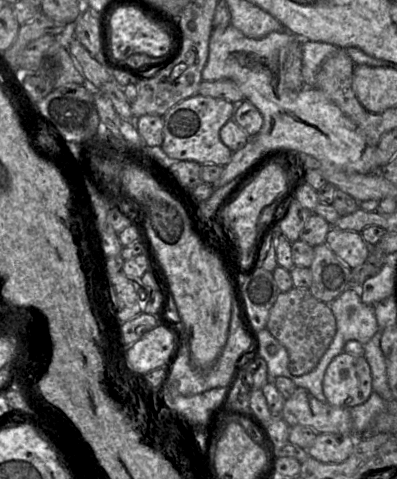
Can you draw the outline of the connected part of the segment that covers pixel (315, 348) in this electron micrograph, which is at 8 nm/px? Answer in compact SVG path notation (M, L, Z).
M308 288L280 292L269 313L266 329L287 349L289 371L294 376L311 372L336 334L336 319L329 304L317 300Z

